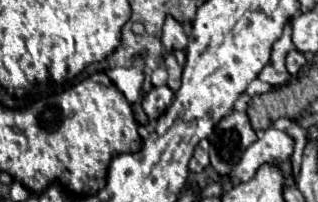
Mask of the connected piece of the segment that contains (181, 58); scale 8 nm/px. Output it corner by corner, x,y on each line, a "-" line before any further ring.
184,51
165,54
165,64
167,64
167,74
169,74
167,86
169,86
173,92
177,92
177,88
181,86
181,72
183,72
185,61
186,55

